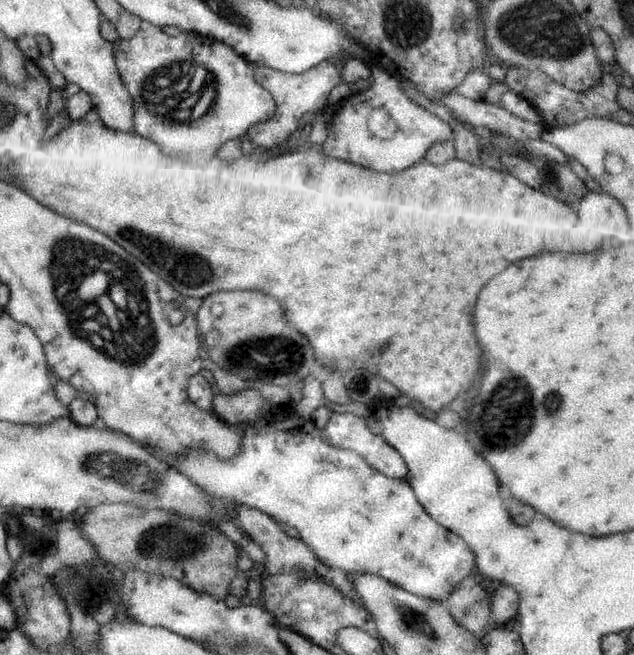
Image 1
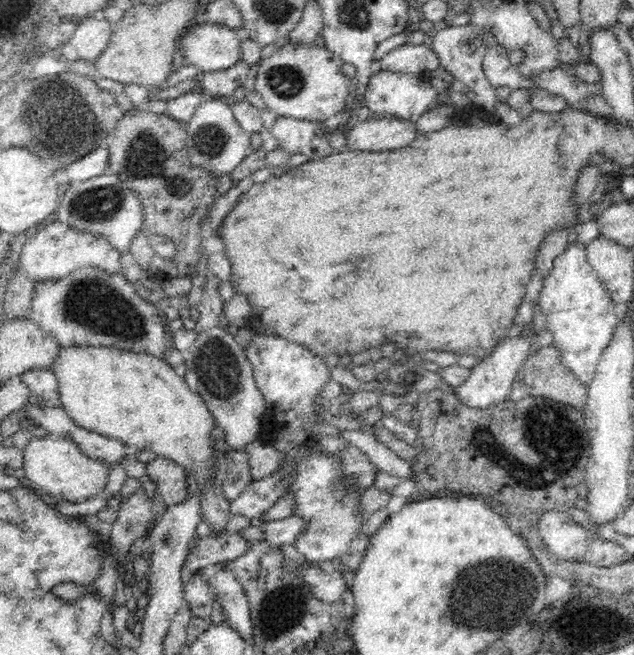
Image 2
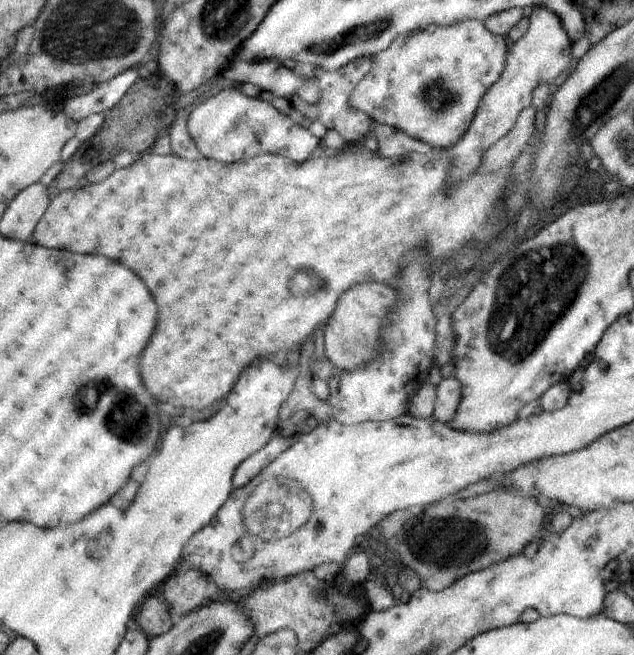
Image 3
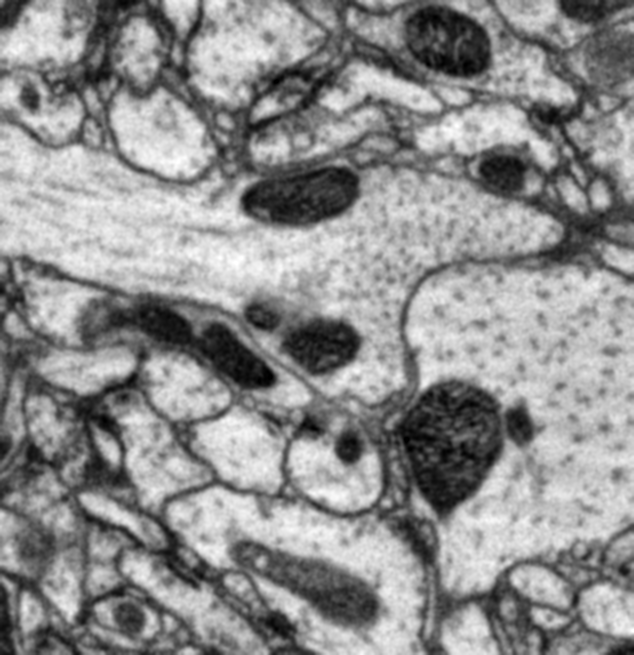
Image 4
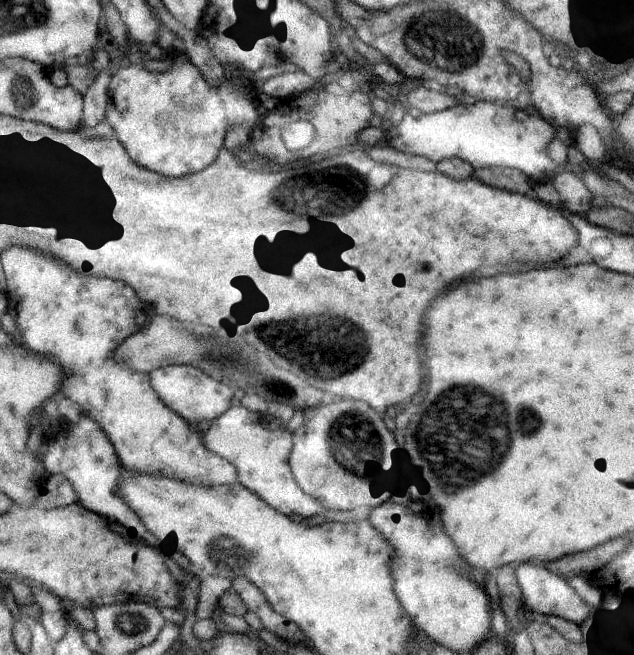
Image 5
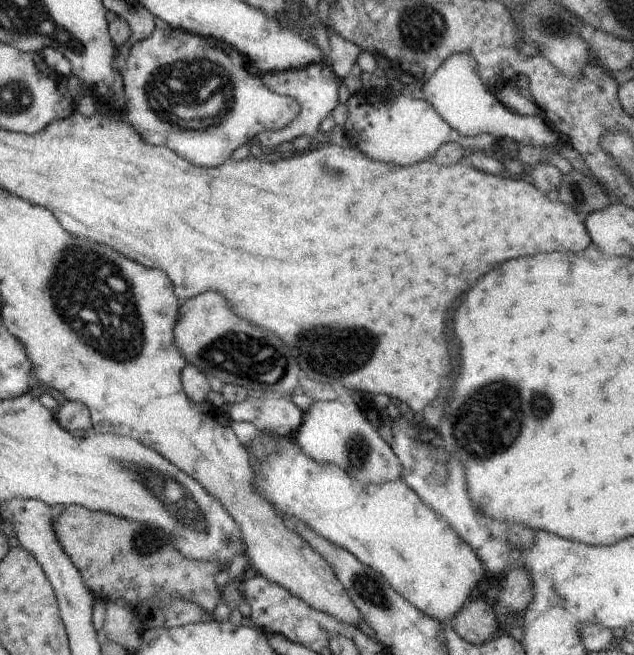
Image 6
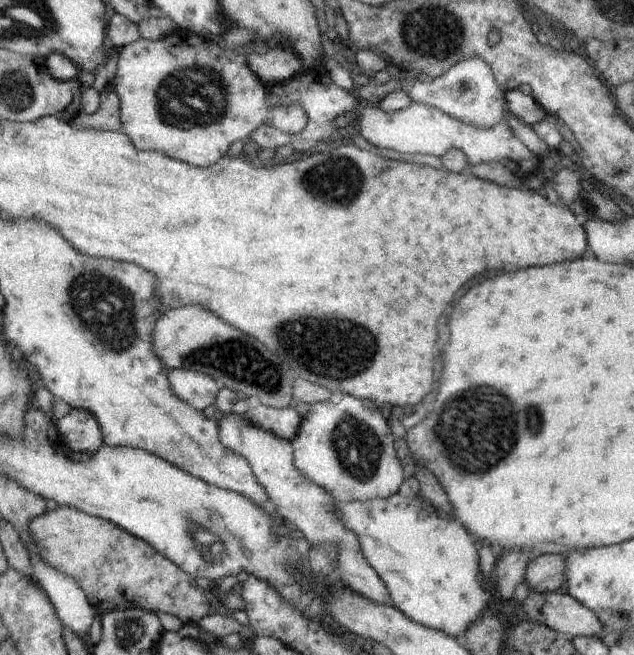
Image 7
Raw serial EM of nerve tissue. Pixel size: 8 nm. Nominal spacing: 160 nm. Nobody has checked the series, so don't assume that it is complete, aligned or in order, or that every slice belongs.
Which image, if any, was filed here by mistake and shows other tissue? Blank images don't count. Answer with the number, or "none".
2

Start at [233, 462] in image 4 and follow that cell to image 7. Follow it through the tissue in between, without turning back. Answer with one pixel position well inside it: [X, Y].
[296, 499]

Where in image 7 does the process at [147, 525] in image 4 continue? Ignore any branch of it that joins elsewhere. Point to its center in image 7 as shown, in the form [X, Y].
[79, 431]

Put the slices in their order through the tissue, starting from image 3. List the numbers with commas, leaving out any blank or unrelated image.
3, 1, 6, 7, 5, 4

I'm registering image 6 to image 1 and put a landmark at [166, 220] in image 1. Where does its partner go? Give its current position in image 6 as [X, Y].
[157, 219]

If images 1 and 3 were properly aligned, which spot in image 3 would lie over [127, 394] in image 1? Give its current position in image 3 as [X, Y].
[515, 393]

